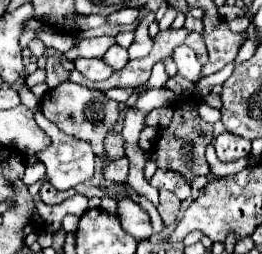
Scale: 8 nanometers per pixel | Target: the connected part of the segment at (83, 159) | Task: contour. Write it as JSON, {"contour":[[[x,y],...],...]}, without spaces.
{"contour":[[[40,110],[34,112],[34,120],[36,120],[36,124],[38,124],[38,126],[50,136],[50,140],[52,140],[52,144],[50,144],[46,150],[40,150],[40,152],[36,154],[38,160],[44,162],[44,166],[46,166],[46,178],[48,178],[48,182],[50,182],[54,188],[58,188],[58,190],[68,190],[68,188],[74,188],[74,186],[80,184],[80,182],[90,180],[90,178],[94,176],[94,160],[96,160],[96,154],[94,154],[94,150],[92,150],[92,146],[90,146],[88,142],[76,140],[76,138],[72,138],[72,136],[60,132],[60,130],[56,128],[56,124],[52,124],[50,120],[46,120]]]}

